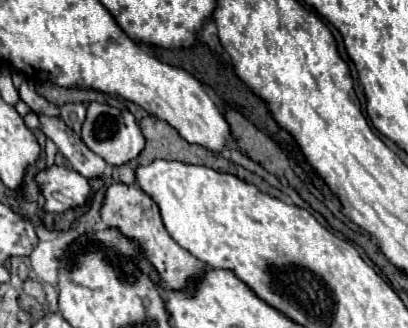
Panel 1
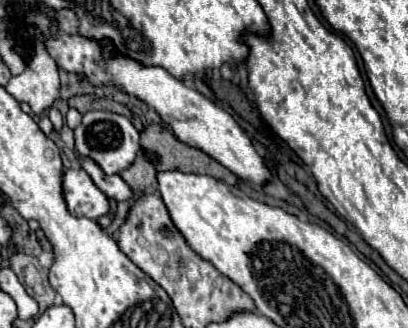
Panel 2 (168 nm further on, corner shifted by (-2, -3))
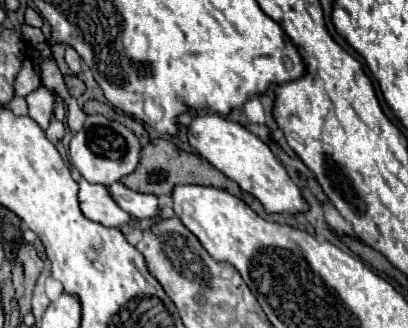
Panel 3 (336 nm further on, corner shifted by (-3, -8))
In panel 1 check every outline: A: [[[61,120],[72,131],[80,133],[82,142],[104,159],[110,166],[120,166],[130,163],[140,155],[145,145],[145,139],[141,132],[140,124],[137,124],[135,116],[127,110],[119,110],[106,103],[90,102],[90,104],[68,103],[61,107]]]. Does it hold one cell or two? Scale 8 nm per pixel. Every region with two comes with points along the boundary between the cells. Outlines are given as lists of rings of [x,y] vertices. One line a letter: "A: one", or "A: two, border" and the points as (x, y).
A: two, border (87, 105), (85, 117), (78, 132)

